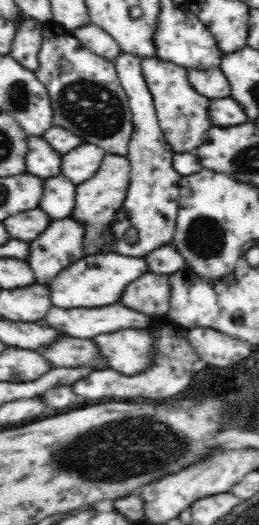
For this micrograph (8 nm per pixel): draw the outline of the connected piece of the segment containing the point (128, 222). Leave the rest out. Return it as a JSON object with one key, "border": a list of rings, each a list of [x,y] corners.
{"border":[[[120,51],[114,60],[118,78],[129,98],[134,130],[126,154],[131,167],[130,185],[124,204],[116,212],[109,227],[110,237],[116,237],[116,240],[108,244],[108,250],[104,248],[104,252],[116,252],[130,257],[145,257],[155,248],[172,241],[179,211],[180,180],[183,178],[173,169],[173,156],[176,152],[160,128],[153,96],[141,69],[141,59]]]}

